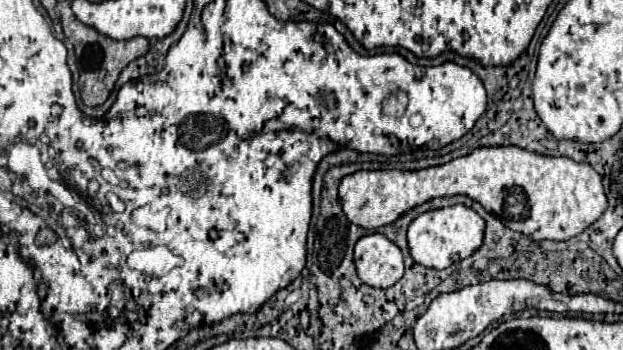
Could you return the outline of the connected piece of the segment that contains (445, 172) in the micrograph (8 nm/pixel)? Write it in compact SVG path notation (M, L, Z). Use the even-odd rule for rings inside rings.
M485 146L475 148L471 154L455 158L451 162L429 166L421 170L359 170L341 178L339 182L339 198L341 208L349 222L359 224L367 230L381 228L385 224L395 222L403 212L415 208L431 198L467 194L477 200L487 212L495 214L507 228L515 232L523 232L533 240L569 240L571 236L581 234L587 226L591 226L607 208L607 198L603 192L601 176L587 162L575 162L567 156L547 156L535 154L519 146Z

